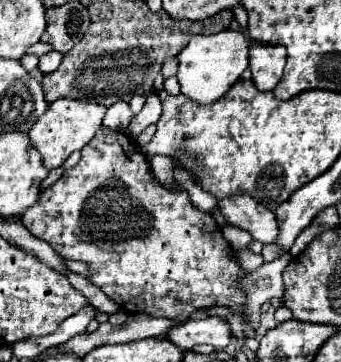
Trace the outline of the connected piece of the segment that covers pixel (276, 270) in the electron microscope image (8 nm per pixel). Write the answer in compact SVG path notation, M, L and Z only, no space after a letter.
M292 255L278 257L276 261L264 263L258 271L252 271L246 275L242 285L246 287L248 293L248 303L244 309L244 317L250 319L252 327L258 329L260 323L260 305L266 303L268 299L282 299L284 293L284 283L282 283L282 273L284 267L288 267Z

